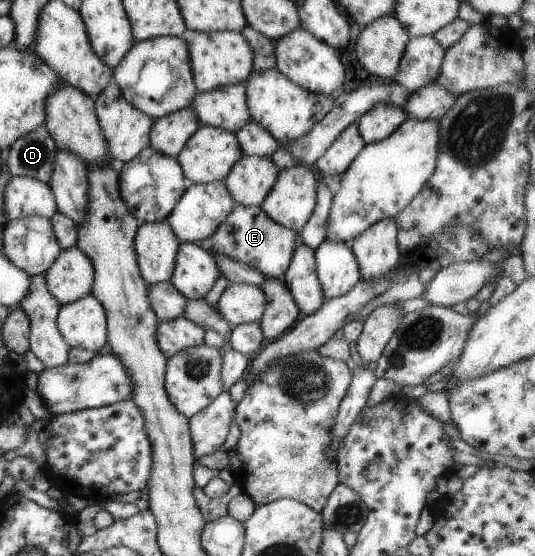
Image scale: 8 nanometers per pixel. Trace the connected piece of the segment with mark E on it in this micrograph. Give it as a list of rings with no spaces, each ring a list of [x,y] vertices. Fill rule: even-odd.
[[[234,205],[216,230],[198,243],[208,254],[228,257],[259,270],[265,277],[282,280],[290,262],[294,245],[300,242],[299,233],[276,224],[259,206]]]

